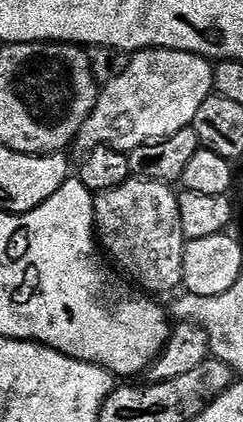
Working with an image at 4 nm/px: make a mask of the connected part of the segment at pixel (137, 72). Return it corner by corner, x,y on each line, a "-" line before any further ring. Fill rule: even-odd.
163,47
136,51
131,55
129,69
125,69
125,73
117,77
117,81
102,84
97,105
79,130
77,147
83,153
92,151
94,147
112,147
130,153
144,143
154,143
156,139
169,137
194,124
197,109
201,109
201,101
205,101
213,93
214,82
212,64
202,55
194,55
188,51
167,51

